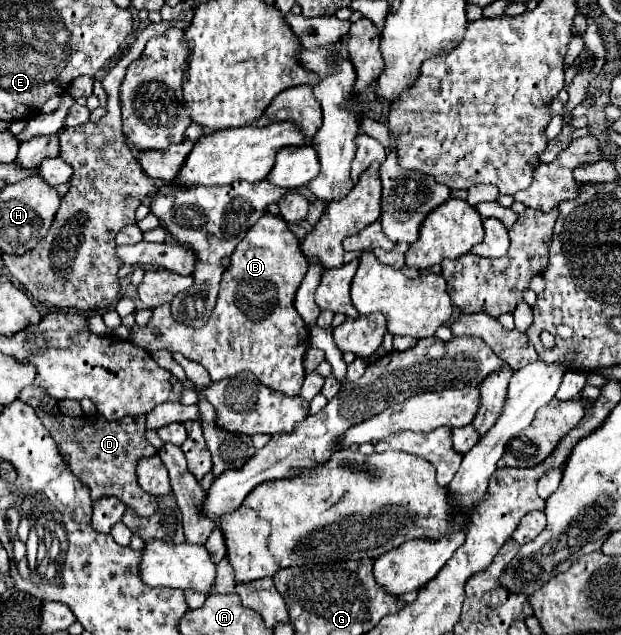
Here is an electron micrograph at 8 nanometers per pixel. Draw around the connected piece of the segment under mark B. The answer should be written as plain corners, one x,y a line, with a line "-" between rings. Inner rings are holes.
264,213
236,245
230,259
230,267
220,281
216,307
204,327
192,329
180,325
172,321
170,305
160,305
154,309
146,327
130,333
130,341
148,353
158,349
182,353
186,359
204,365
212,381
234,377
240,371
252,371
262,385
294,397
304,381
302,359
310,347
310,333
292,305
294,293
308,271
298,239
280,215
-
154,329
160,329
160,337
154,337

